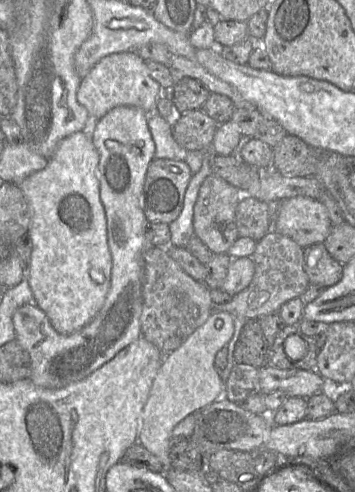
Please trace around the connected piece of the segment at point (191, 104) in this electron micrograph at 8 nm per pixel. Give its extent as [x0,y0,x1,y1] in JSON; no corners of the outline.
[172,77,210,114]

